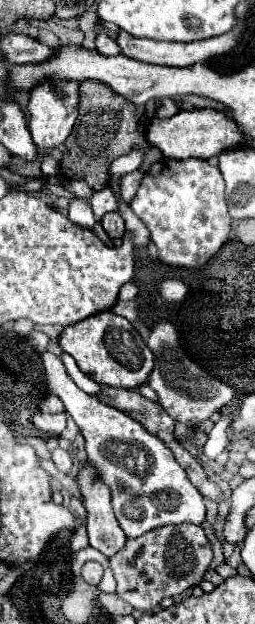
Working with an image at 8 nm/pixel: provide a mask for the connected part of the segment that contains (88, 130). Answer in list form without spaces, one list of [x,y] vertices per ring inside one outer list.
[[[100,82],[80,84],[80,114],[66,144],[60,170],[68,180],[84,180],[94,190],[104,190],[110,182],[110,164],[128,154],[132,148],[146,148],[146,126],[154,118],[154,104],[134,106],[126,98],[114,94],[110,86]]]

